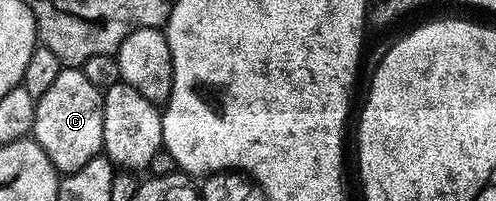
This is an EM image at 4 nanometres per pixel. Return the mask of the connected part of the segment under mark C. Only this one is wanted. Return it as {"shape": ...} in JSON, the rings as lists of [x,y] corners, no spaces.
{"shape":[[[63,67],[60,78],[52,82],[43,96],[37,97],[34,105],[32,138],[48,154],[59,173],[65,174],[88,166],[92,158],[103,151],[104,138],[103,89],[92,86],[81,67]]]}

